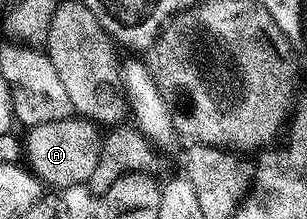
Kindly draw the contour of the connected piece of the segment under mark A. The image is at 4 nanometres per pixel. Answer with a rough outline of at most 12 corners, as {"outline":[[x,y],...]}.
{"outline":[[83,118],[27,129],[30,170],[57,190],[87,185],[102,132]]}

